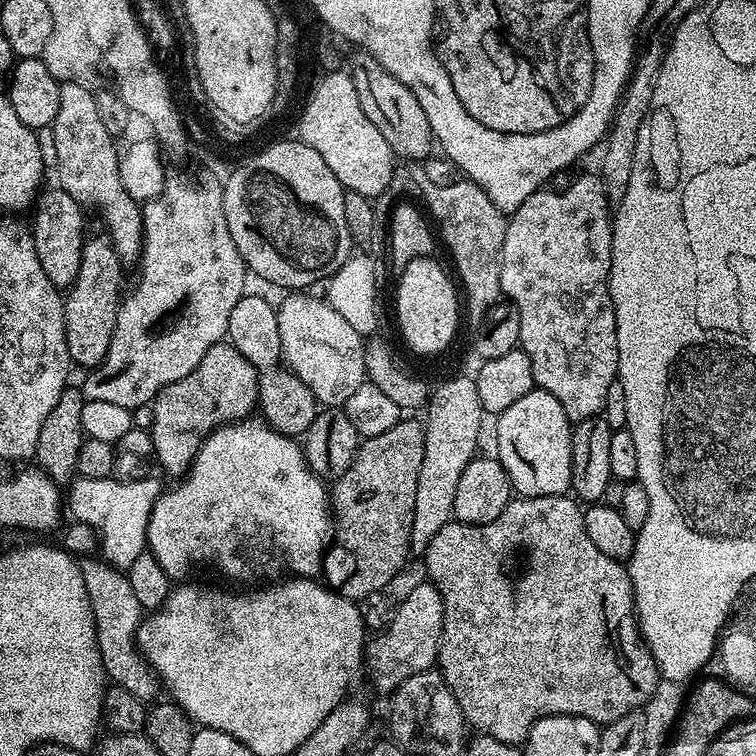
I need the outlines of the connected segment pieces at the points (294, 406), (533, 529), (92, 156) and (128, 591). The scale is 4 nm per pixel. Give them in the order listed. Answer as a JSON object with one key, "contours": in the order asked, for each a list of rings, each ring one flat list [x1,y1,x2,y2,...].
{"contours":[[[245,294,230,314,227,339,235,345,238,354,242,354,242,358,246,358,246,362,250,362,260,373,258,412,264,423,284,436,300,438,318,415,318,401,306,382,302,382,287,367,282,366,280,337,275,334,264,336,264,324,272,326,275,322,274,304,260,296]],[[571,495,520,496,509,500,506,510,502,510,494,522,446,524,430,540,422,561,428,571,427,579,440,592,444,603,444,629,440,635,438,670,444,675,465,721,471,727,473,724,477,733,498,738,498,742,520,746,543,716,581,716,603,726,643,709,654,694,656,684,662,679,660,669,656,667,656,659,648,651,648,645,644,643,636,623,636,602,632,599,632,580,628,576,628,569,621,561,602,554,602,550,590,542,581,505]],[[64,82,60,86,60,101,58,102,58,114,50,126,52,132,52,148,56,151,56,168,60,171,59,187,70,194,75,202,84,210,93,208,100,215,104,223,103,231,112,240,112,249,119,254,125,265,135,265,140,258,140,252,144,249,144,214,141,205,126,192,120,177,121,153,116,153,117,141,106,132,105,123,99,110,101,101,96,101,96,96,84,85,84,82]],[[100,558,83,559,80,573,86,583,91,612,94,614,95,634,105,677,113,685,134,694,139,700,153,701,158,690,160,691,159,677,151,670,136,645,136,632,144,617,144,609,139,604,127,575]]]}

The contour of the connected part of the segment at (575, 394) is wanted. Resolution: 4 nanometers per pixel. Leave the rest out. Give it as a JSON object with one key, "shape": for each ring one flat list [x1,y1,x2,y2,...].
{"shape":[[599,175,580,176,561,192,548,191,536,192,511,213,500,251,500,290,522,318,519,347,534,366,536,387,554,394,569,420,579,422,603,413,606,390,618,380,616,315,608,289,613,217]]}

